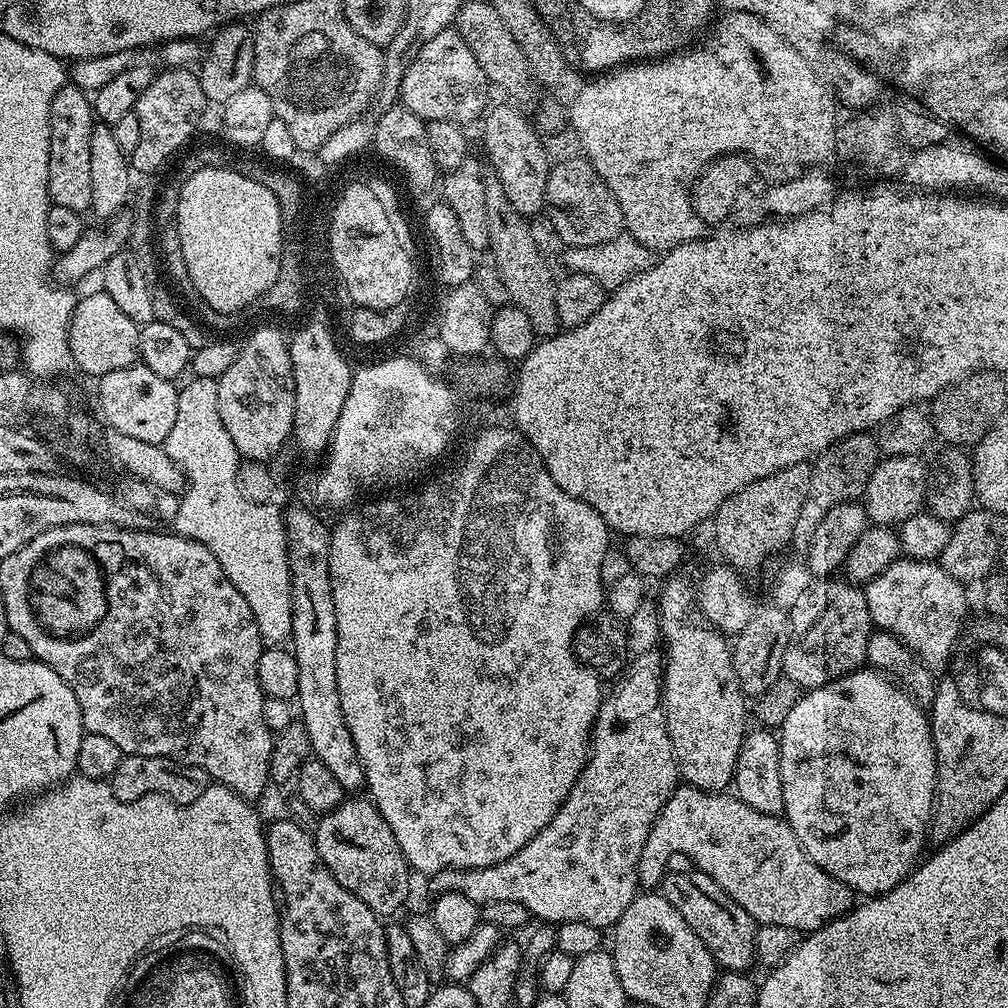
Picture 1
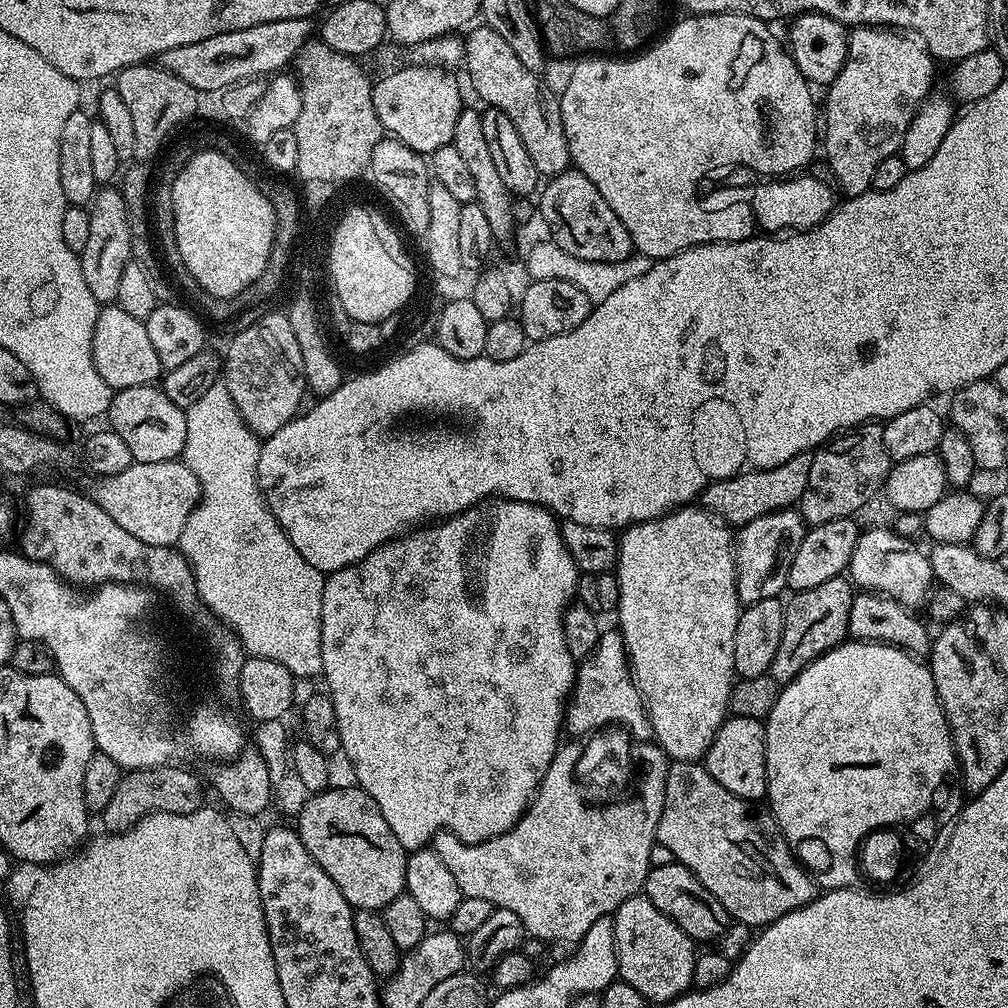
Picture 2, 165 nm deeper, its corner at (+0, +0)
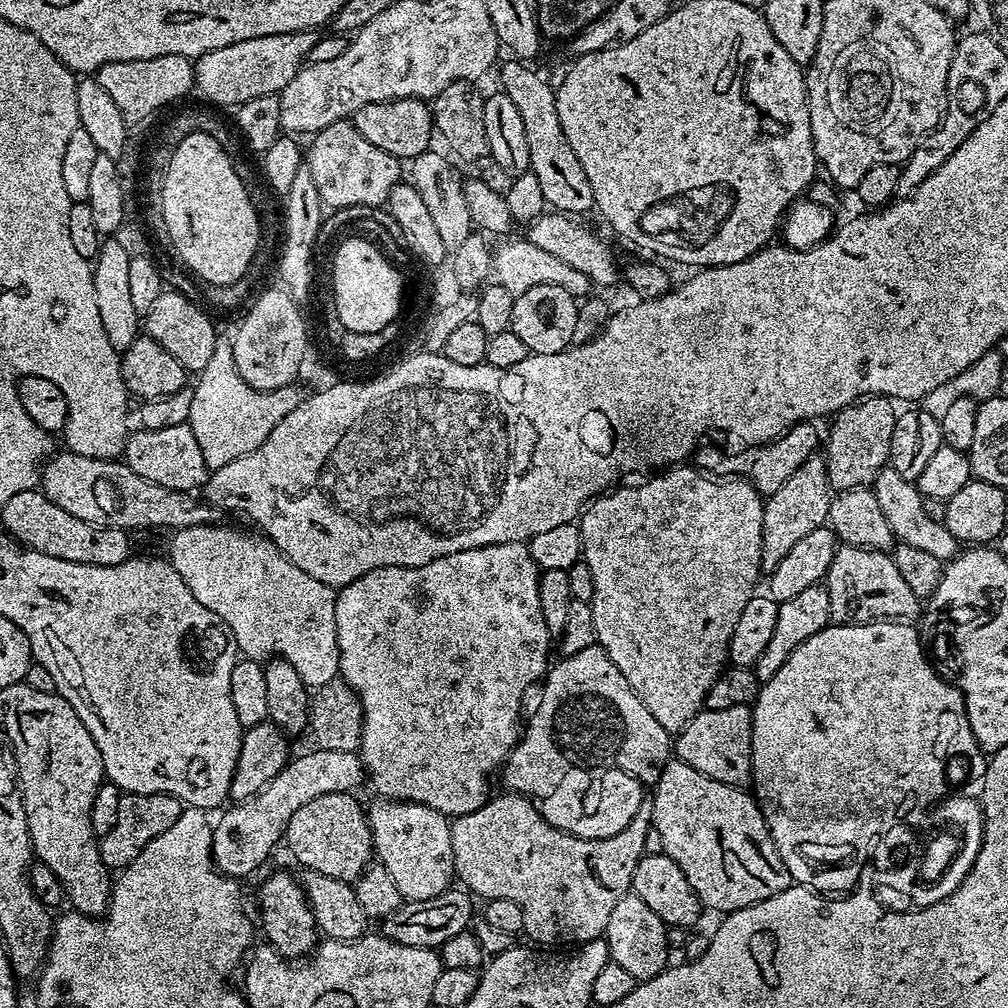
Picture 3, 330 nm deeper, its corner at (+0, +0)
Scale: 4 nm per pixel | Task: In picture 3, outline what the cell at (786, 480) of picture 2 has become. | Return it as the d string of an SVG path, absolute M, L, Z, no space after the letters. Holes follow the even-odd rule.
M812 422L795 424L776 440L771 440L768 444L758 444L754 448L741 447L733 451L736 452L733 456L727 456L725 449L715 443L704 442L694 453L694 464L713 478L743 478L756 487L761 497L766 498L774 494L774 490L779 490L790 479L790 474L794 474L794 470L798 470L798 466L806 462L806 458L817 455L822 444L822 432L816 426Z

